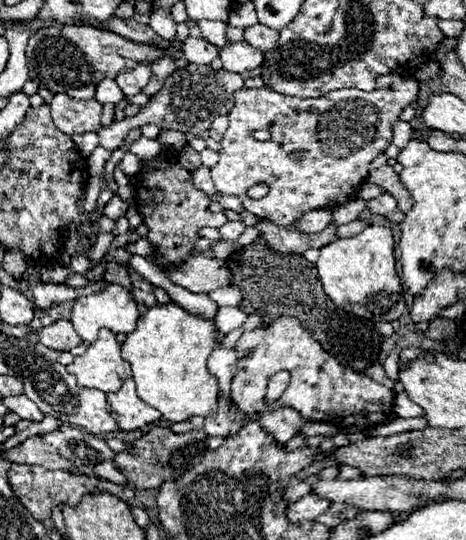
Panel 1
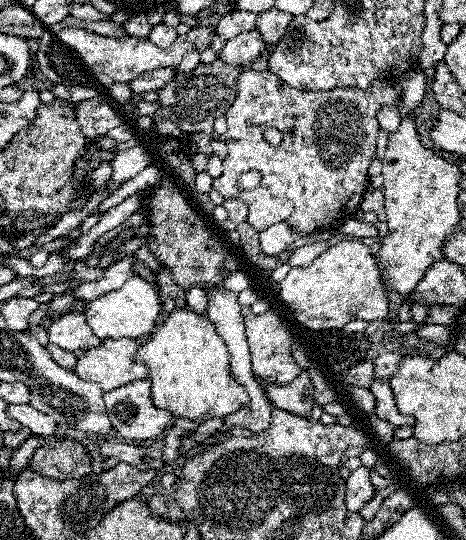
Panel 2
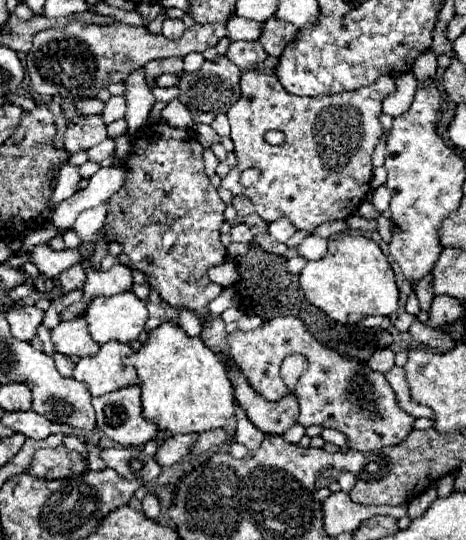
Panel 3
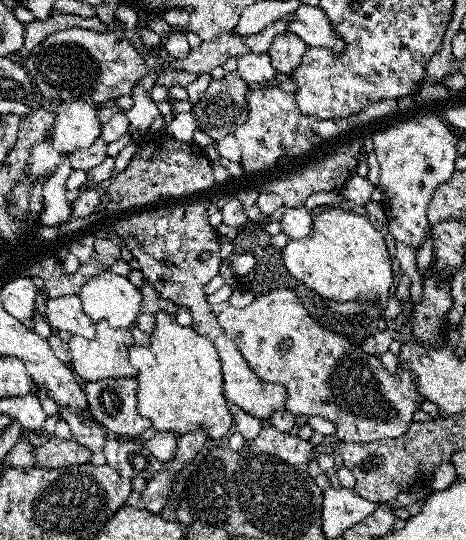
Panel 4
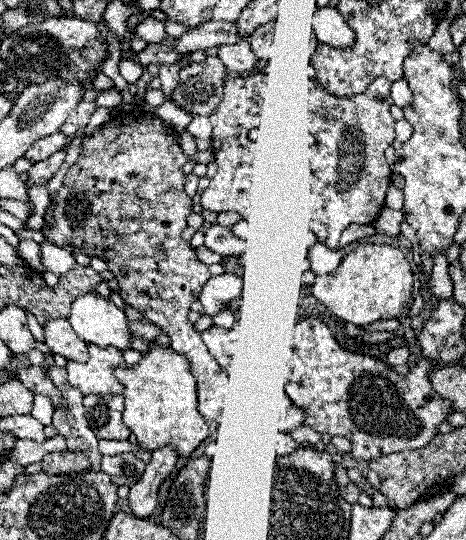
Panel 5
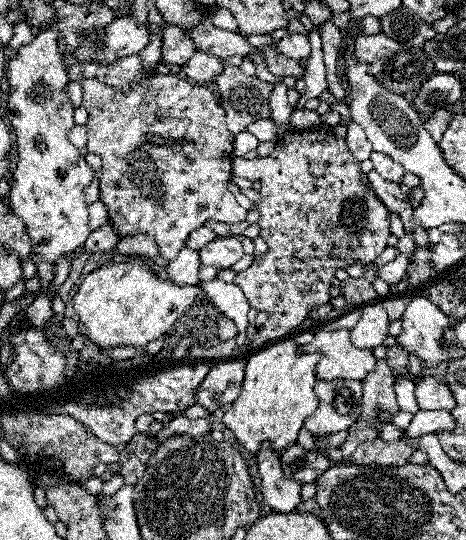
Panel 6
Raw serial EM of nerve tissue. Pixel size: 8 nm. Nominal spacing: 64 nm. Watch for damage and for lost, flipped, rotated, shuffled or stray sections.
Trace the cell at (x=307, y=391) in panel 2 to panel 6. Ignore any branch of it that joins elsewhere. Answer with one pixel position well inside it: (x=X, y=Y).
(x=315, y=217)

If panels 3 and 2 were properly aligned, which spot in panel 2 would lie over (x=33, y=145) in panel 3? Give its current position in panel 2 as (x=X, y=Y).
(x=43, y=135)

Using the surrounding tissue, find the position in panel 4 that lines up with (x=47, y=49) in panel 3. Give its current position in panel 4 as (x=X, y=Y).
(x=49, y=55)

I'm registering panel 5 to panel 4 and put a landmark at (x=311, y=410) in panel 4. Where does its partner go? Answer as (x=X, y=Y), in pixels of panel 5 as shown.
(x=338, y=427)

